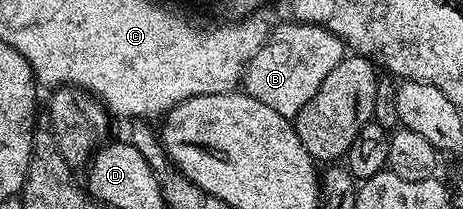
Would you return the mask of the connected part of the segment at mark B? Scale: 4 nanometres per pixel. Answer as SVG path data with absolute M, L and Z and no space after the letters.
M290 24L270 30L267 42L244 69L241 85L253 99L265 103L265 107L273 107L277 115L294 119L301 107L317 95L321 83L325 83L325 75L341 63L345 46L340 37L319 25Z

